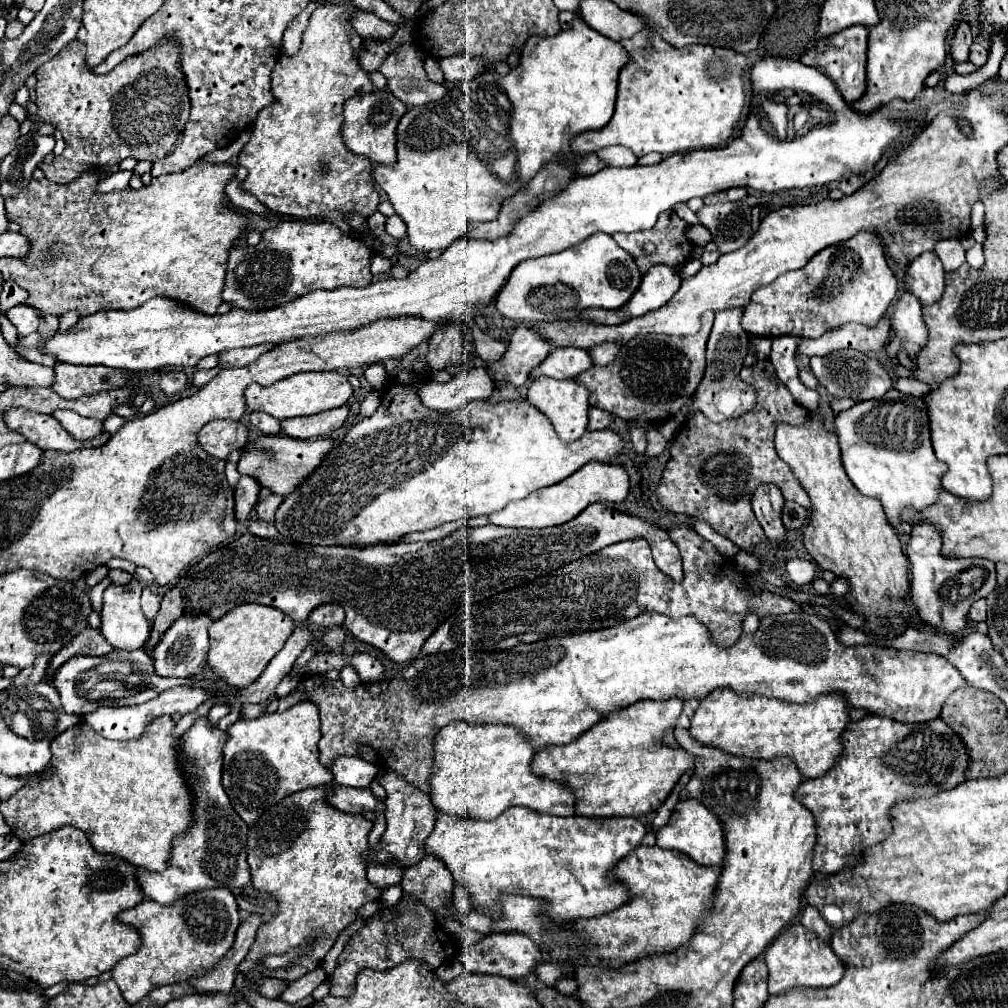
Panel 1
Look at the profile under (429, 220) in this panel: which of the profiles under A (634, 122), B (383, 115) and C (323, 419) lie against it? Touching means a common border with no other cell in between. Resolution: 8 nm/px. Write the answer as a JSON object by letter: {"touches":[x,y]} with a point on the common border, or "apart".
{"A":{"touches":[613,109]},"B":{"touches":[395,143]},"C":"apart"}

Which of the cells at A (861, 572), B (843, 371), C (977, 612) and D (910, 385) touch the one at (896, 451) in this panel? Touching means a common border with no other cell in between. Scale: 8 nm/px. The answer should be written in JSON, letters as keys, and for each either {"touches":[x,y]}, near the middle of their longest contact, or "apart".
{"A":{"touches":[855,485]},"B":{"touches":[874,398]},"C":"apart","D":{"touches":[906,394]}}

